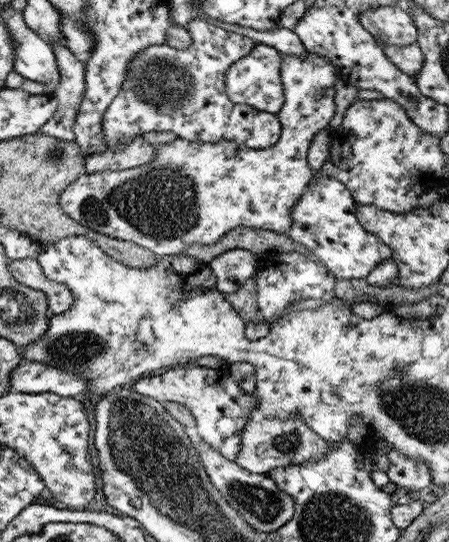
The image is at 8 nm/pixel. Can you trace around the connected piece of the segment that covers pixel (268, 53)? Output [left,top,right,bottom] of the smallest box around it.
[225,44,285,115]

